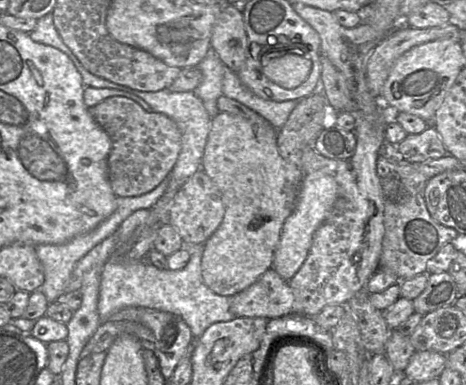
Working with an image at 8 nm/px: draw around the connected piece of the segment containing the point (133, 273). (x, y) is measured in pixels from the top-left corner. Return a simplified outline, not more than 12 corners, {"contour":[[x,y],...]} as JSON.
{"contour":[[204,244],[181,270],[111,255],[100,323],[127,307],[180,316],[198,338],[236,316],[203,281]]}

